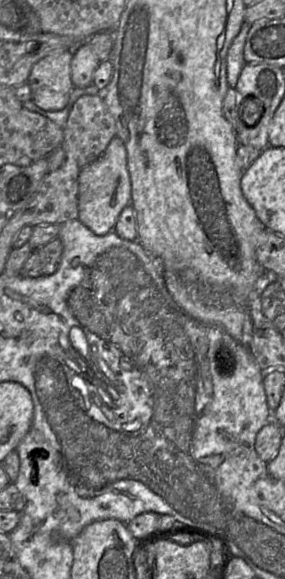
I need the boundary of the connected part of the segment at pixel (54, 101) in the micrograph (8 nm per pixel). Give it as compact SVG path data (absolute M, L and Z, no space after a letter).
M65 50L48 55L33 65L27 83L32 91L31 100L41 109L58 111L67 106L71 91L75 87L71 77L72 58L73 51Z

